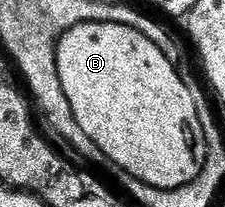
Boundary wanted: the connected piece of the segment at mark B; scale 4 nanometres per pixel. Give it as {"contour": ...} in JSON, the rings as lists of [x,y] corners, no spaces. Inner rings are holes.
{"contour":[[[84,23],[72,27],[59,39],[56,60],[60,83],[64,87],[64,95],[68,95],[68,103],[72,103],[72,115],[76,115],[76,123],[80,123],[84,135],[88,135],[88,139],[92,139],[92,143],[96,143],[96,147],[105,155],[111,166],[114,164],[116,168],[123,169],[121,172],[125,176],[140,179],[140,183],[148,183],[152,187],[167,191],[184,189],[198,178],[204,160],[204,138],[200,115],[196,111],[196,103],[192,100],[192,91],[188,91],[188,87],[184,87],[184,83],[180,79],[178,66],[173,65],[166,58],[164,51],[160,51],[160,47],[156,47],[156,43],[152,43],[152,39],[144,39],[144,35],[140,35],[140,31],[136,31],[132,27],[124,27],[120,23]]]}

